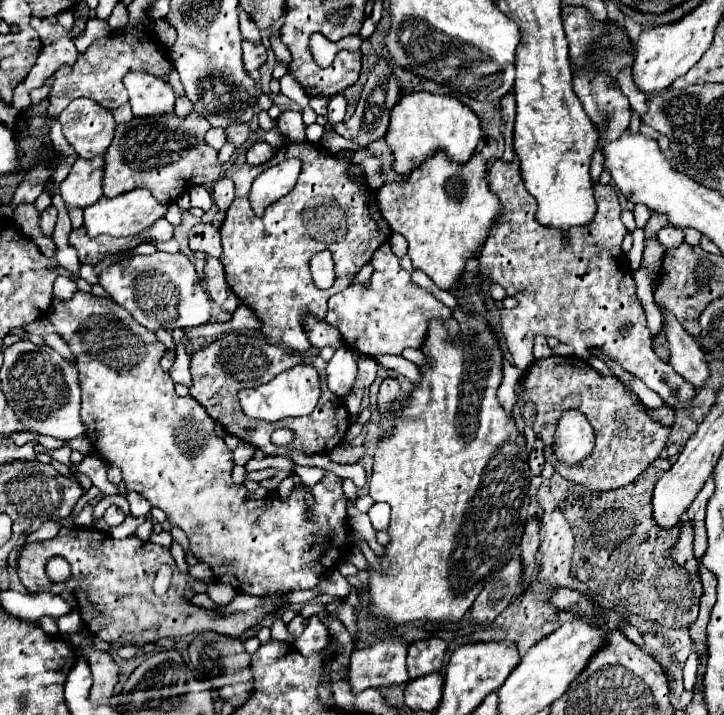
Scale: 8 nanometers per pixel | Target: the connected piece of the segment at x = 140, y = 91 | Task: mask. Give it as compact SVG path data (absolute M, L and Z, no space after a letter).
M146 72L124 76L134 116L168 116L174 110L172 86Z

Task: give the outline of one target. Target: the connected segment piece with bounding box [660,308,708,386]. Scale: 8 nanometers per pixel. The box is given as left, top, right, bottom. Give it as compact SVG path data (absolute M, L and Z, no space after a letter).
M660 308L660 314L664 318L664 334L670 346L672 368L690 384L700 386L708 378L708 366L698 342L670 316L670 312L666 312L666 308Z

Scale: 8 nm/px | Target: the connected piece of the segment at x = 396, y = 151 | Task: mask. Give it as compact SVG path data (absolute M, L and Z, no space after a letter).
M430 92L404 94L392 108L386 142L394 156L394 172L408 174L420 166L428 156L442 150L458 164L466 164L482 138L478 116L452 96Z

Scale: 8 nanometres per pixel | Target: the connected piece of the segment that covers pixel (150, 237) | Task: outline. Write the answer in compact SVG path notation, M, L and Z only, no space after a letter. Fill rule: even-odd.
M162 218L162 220L158 220L158 224L154 224L154 228L146 228L146 232L140 232L138 236L146 236L148 242L158 244L158 242L170 240L172 232L174 232L174 226L166 218Z

